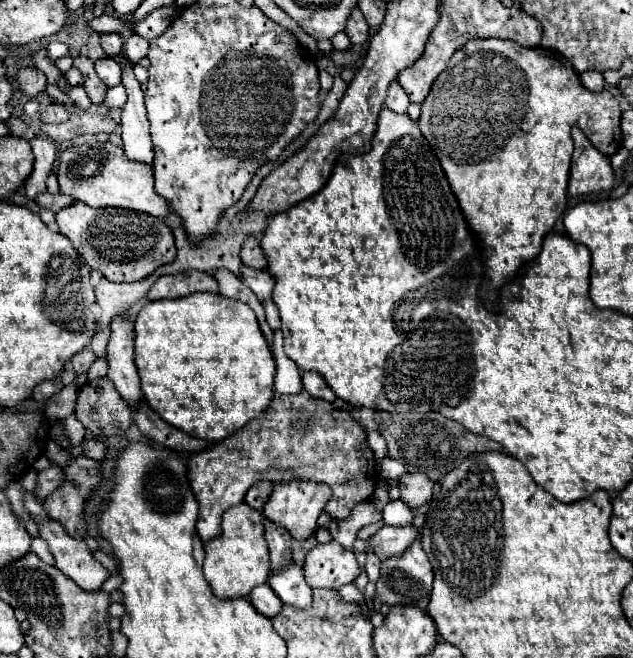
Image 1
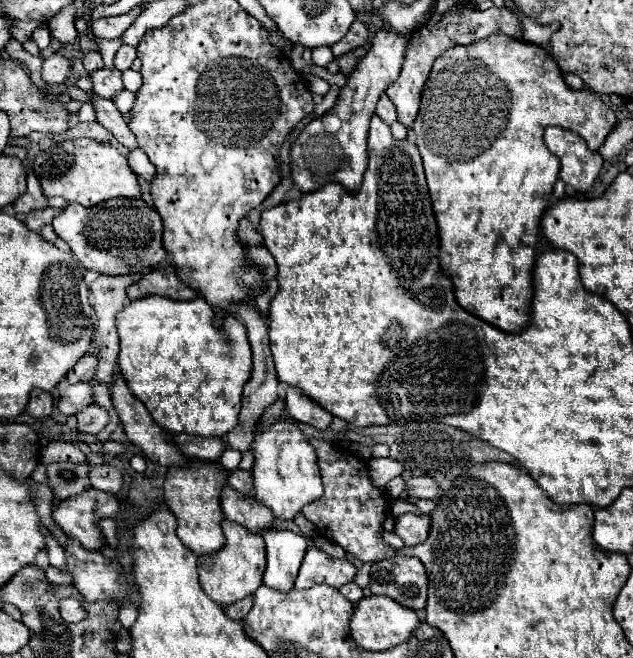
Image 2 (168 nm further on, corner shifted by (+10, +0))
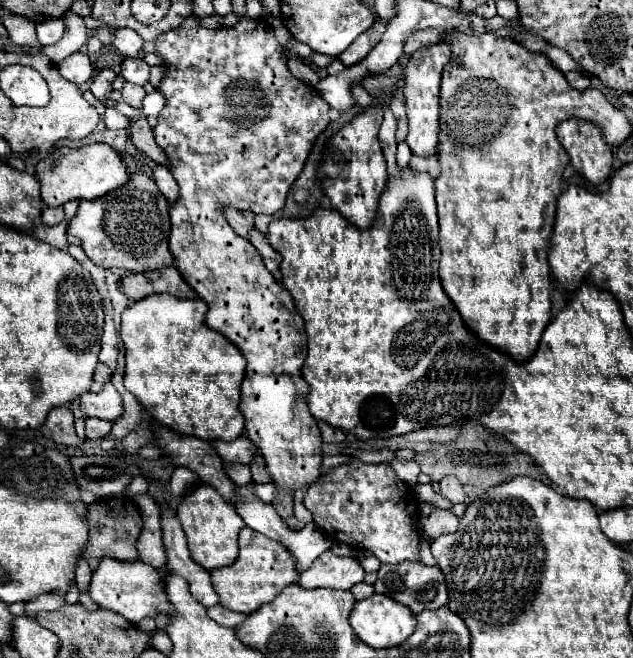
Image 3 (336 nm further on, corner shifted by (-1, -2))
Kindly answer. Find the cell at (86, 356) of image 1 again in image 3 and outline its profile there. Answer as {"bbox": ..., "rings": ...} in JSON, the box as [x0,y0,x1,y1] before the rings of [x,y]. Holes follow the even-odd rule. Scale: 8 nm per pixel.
{"bbox":[91,363,111,393],"rings":[[[97,363],[95,367],[95,375],[93,375],[93,385],[91,385],[91,391],[93,393],[99,393],[103,389],[103,383],[107,383],[111,379],[111,369],[103,363]]]}

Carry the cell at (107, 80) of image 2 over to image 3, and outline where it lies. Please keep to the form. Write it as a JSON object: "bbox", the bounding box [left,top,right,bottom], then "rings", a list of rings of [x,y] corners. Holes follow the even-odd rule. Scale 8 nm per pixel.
{"bbox":[121,83,147,109],"rings":[[[125,83],[125,87],[121,89],[121,93],[123,93],[125,103],[131,105],[131,107],[135,107],[135,109],[141,109],[143,97],[147,95],[143,87],[139,87],[139,85],[131,85],[131,83]]]}

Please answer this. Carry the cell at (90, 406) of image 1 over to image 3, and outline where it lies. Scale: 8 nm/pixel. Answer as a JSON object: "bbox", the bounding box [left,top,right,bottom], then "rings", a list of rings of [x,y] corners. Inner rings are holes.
{"bbox":[85,419,111,439],"rings":[[[85,419],[85,437],[87,439],[101,439],[105,435],[109,435],[111,431],[111,423],[103,421],[103,419]]]}

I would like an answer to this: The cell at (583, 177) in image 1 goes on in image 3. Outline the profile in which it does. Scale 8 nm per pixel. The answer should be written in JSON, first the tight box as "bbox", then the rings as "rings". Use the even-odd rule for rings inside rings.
{"bbox":[557,117,613,183],"rings":[[[571,117],[557,125],[557,139],[569,153],[575,171],[591,183],[603,183],[611,175],[613,151],[605,143],[599,125]]]}

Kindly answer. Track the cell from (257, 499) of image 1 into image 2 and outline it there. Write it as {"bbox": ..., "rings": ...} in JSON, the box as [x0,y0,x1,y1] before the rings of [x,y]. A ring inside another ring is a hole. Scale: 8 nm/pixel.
{"bbox":[230,469,254,495],"rings":[[[236,469],[230,475],[230,485],[232,485],[232,489],[236,489],[242,495],[252,495],[252,489],[254,489],[254,485],[252,485],[252,473],[244,471],[244,469]]]}

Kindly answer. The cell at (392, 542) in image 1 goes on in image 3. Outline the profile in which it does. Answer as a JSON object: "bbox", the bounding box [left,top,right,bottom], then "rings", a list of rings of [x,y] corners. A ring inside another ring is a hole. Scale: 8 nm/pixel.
{"bbox":[421,509,459,537],"rings":[[[435,509],[429,517],[421,519],[421,533],[425,537],[439,537],[459,529],[459,517],[445,509]]]}

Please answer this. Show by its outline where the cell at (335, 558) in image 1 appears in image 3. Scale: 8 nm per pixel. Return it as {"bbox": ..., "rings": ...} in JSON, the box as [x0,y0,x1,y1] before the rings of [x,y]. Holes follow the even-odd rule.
{"bbox":[299,551,365,589],"rings":[[[331,551],[321,553],[313,565],[299,575],[299,585],[305,589],[329,587],[329,589],[351,589],[363,581],[365,571],[353,557],[339,557]]]}

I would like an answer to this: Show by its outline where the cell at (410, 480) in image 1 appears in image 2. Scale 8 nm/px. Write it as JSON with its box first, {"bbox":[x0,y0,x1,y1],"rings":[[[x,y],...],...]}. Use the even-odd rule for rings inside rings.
{"bbox":[406,475,440,499],"rings":[[[420,475],[420,477],[412,477],[406,481],[406,493],[418,499],[438,499],[440,497],[440,489],[436,485],[436,481],[428,475]]]}

